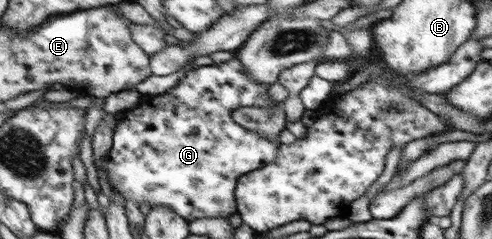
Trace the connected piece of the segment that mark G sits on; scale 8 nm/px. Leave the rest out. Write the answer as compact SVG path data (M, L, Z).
M236 58L212 66L188 71L176 86L165 94L144 98L134 111L127 110L118 117L113 132L113 147L100 163L98 173L107 174L106 183L118 189L126 199L149 202L151 208L166 205L189 223L199 218L230 217L237 212L237 182L245 174L272 162L279 151L278 140L270 140L257 132L246 130L231 117L238 107L273 107L280 105L268 97L268 84L254 82Z

